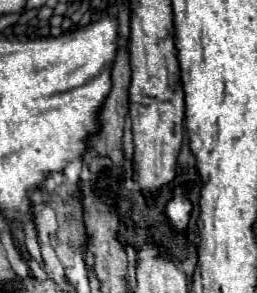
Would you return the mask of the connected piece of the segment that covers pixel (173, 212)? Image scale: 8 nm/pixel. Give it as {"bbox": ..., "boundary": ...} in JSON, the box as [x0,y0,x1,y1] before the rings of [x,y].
{"bbox":[165,186,191,230],"boundary":[[[185,186],[175,188],[175,196],[173,196],[173,200],[169,200],[165,214],[173,228],[185,230],[185,226],[189,222],[189,214],[191,214],[191,202],[185,200]]]}

